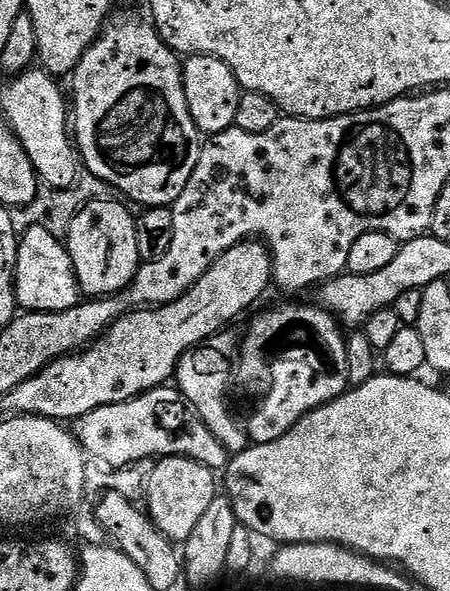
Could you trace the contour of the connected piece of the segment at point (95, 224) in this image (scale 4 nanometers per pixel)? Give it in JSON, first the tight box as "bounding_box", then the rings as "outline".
{"bounding_box":[65,201,139,297],"outline":[[[91,201],[72,218],[65,237],[67,253],[71,256],[80,289],[88,297],[114,296],[116,292],[130,288],[139,272],[137,216],[130,210],[126,203],[120,201]]]}

